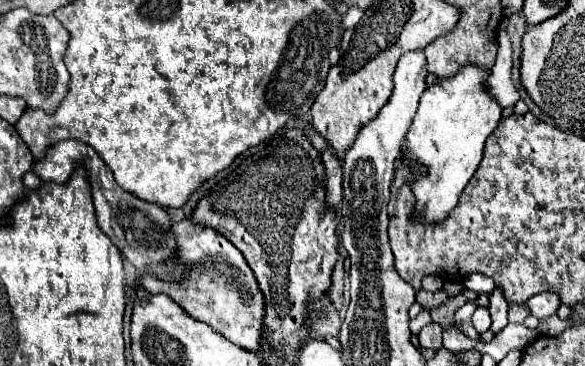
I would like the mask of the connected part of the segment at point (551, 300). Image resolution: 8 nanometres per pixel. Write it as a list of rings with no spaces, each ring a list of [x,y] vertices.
[[[547,292],[547,294],[537,294],[535,298],[531,298],[531,300],[527,302],[527,306],[531,308],[531,314],[533,314],[535,318],[543,320],[543,318],[555,314],[557,308],[561,306],[561,302],[559,302],[559,294]]]

